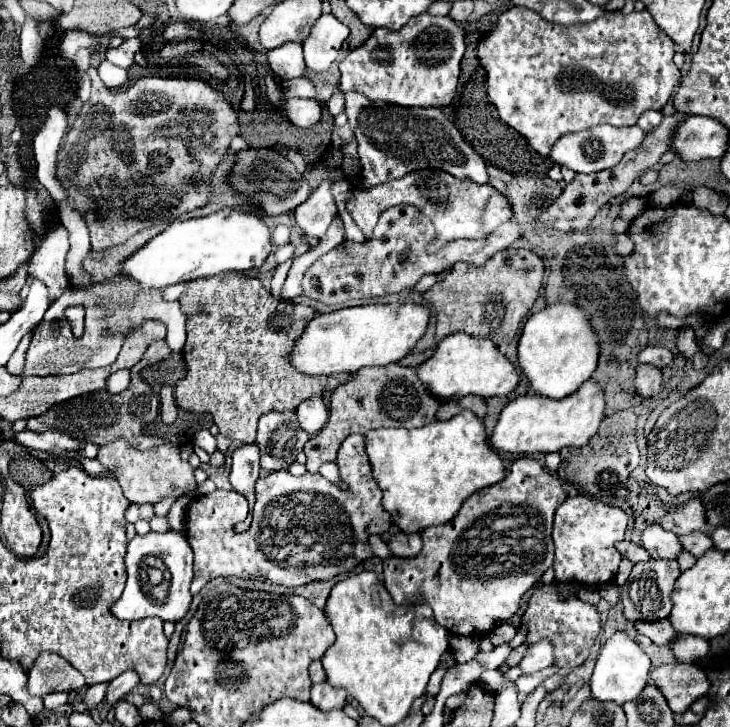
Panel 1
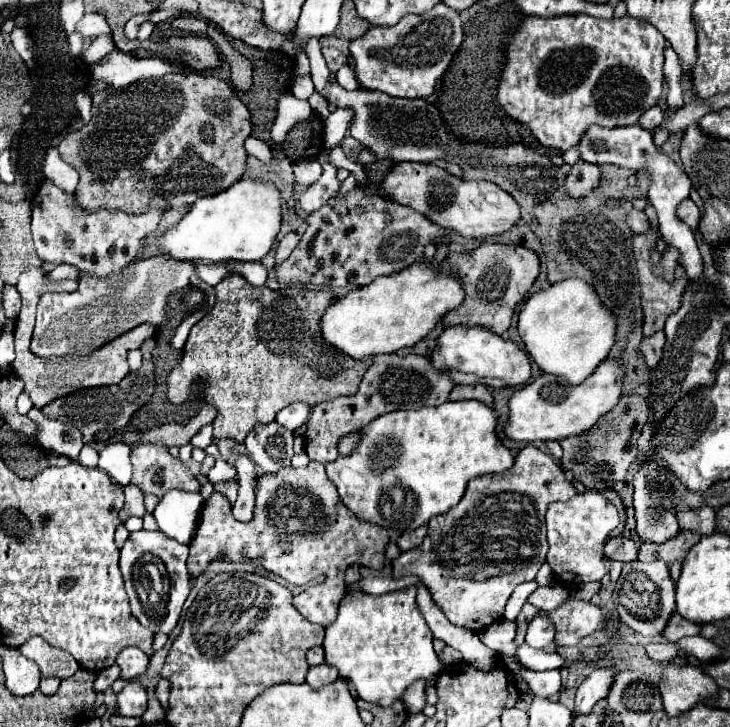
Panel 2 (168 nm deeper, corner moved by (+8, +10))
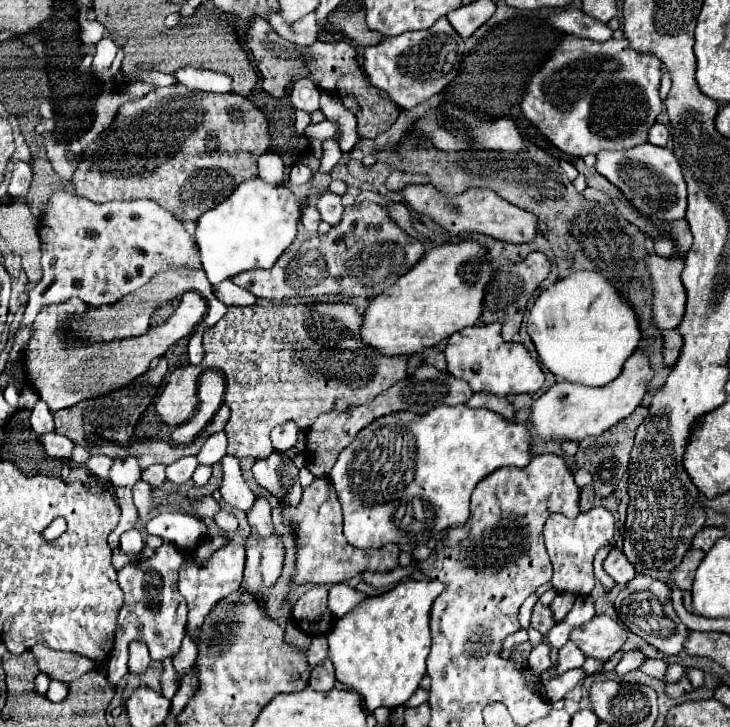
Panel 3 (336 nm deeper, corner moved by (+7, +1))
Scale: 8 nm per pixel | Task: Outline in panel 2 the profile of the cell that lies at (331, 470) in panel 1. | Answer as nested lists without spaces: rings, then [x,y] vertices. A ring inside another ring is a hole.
[[[446,401],[442,403],[440,407],[422,407],[418,411],[394,411],[394,413],[386,413],[382,417],[376,417],[374,421],[370,421],[364,429],[362,429],[362,441],[358,445],[358,449],[350,455],[350,457],[338,457],[336,461],[332,463],[326,463],[326,473],[328,473],[328,479],[336,485],[338,493],[340,493],[340,499],[344,501],[344,505],[358,517],[362,517],[364,521],[370,521],[370,523],[376,523],[376,525],[382,525],[386,529],[396,529],[400,533],[404,531],[414,531],[422,525],[428,523],[430,517],[434,515],[442,515],[446,513],[450,507],[458,505],[458,501],[462,499],[464,495],[464,489],[466,489],[466,483],[472,479],[472,477],[484,477],[484,475],[500,475],[504,471],[508,471],[514,463],[514,457],[512,453],[498,441],[496,433],[496,413],[492,407],[486,407],[484,403],[480,401]]]

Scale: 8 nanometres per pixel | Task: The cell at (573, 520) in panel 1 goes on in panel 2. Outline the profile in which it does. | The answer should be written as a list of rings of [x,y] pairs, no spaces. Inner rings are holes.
[[[598,491],[576,493],[566,503],[552,503],[546,511],[546,527],[550,545],[546,563],[558,579],[576,581],[580,577],[580,583],[588,583],[600,581],[608,573],[604,543],[610,537],[610,533],[618,527],[618,509]]]

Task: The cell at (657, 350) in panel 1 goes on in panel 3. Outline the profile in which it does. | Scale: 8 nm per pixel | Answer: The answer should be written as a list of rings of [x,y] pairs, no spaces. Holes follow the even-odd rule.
[[[649,254],[647,266],[653,280],[653,316],[659,330],[677,328],[685,314],[687,294],[681,282],[683,260],[667,260],[657,254]]]

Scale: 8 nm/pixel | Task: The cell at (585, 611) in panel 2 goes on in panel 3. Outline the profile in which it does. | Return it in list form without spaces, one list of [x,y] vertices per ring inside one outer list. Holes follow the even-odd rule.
[[[595,616],[581,628],[571,632],[571,642],[575,642],[585,656],[607,662],[615,652],[621,650],[627,640],[627,632],[611,616]]]

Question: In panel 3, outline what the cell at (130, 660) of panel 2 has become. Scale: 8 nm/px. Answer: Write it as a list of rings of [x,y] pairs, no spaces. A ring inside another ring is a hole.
[[[133,640],[129,644],[129,672],[131,674],[143,674],[149,666],[151,658],[149,658],[149,650],[145,642]]]

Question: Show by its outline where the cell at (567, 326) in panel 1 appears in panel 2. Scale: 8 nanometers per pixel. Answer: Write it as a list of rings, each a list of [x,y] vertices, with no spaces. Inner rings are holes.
[[[582,279],[558,281],[550,289],[534,293],[524,303],[520,317],[518,317],[518,335],[524,341],[526,351],[532,357],[532,361],[538,365],[538,369],[548,375],[564,377],[572,385],[582,383],[596,369],[596,365],[606,359],[610,347],[614,345],[614,329],[616,329],[616,323],[614,323],[612,313],[606,307],[602,307],[594,289]]]

